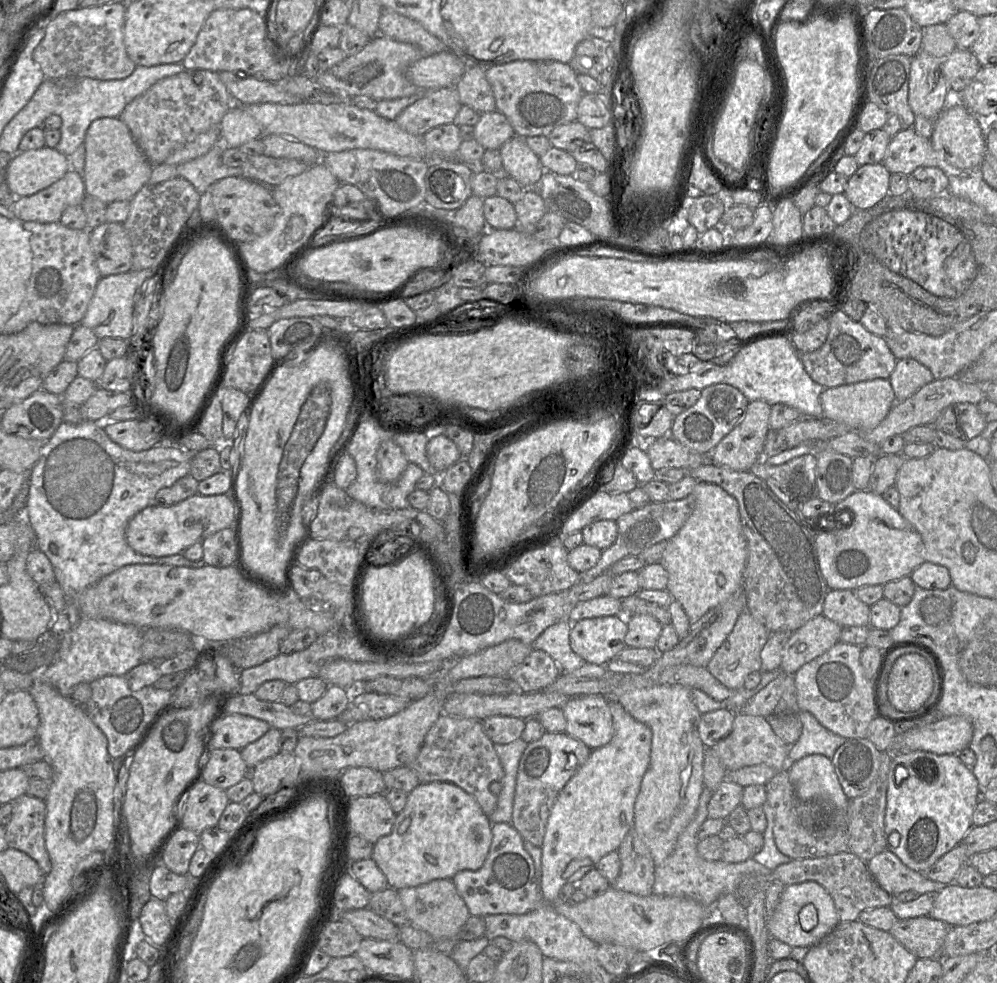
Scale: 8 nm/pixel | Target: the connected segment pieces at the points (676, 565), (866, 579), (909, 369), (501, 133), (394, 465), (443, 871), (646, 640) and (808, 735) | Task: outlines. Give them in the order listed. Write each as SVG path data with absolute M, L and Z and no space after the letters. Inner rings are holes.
M697 482L692 493L692 512L680 530L668 540L659 563L668 573L666 590L678 601L690 624L710 609L743 589L747 545L737 500L720 486Z
M868 490L854 491L835 504L824 522L823 531L815 528L815 547L829 590L856 590L865 585L884 585L910 576L925 562L920 534L882 495Z
M911 358L898 360L889 378L896 402L905 401L933 380L931 371Z
M500 111L482 113L474 126L474 139L485 149L499 149L515 136L507 117Z
M391 439L381 442L376 459L377 477L381 482L397 480L409 464L402 449Z
M451 782L420 783L408 793L406 805L397 814L391 833L374 843L371 858L387 878L388 887L400 890L435 879L452 879L462 870L479 870L487 858L491 842L492 823L474 796Z
M636 614L626 617L628 632L624 638L626 647L656 648L663 625L654 617Z
M800 711L799 717L802 732L797 742L788 748L789 763L814 754L832 759L836 750L847 741L823 727L811 713Z

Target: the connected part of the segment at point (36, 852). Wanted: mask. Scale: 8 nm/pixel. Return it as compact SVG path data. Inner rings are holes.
M24 794L9 803L13 807L11 820L5 826L8 848L28 854L48 874L51 861L45 846L45 801Z

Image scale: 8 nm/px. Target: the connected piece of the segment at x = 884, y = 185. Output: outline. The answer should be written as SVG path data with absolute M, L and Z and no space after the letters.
M883 163L860 166L848 178L844 194L855 210L872 208L890 195L890 177Z

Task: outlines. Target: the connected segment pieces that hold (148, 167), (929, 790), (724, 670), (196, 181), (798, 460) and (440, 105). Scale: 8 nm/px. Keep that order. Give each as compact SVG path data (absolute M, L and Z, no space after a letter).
M120 118L94 120L86 131L84 145L86 154L83 180L87 195L95 196L106 204L130 200L148 183L153 166Z
M932 753L932 757L917 760L909 770L898 766L895 773L894 767L890 762L885 835L888 839L893 832L899 833L900 842L897 847L888 844L887 850L908 868L925 871L959 844L973 827L973 812L980 800L978 781L956 754Z
M742 611L731 633L717 649L706 669L726 688L731 690L744 688L745 680L750 673L761 672L761 650L770 634L771 632L748 611Z
M219 142L206 154L178 165L177 176L188 180L199 194L224 177L242 176L241 167L229 167L222 163L224 147L223 142Z
M805 454L775 466L762 459L749 471L765 481L789 509L798 512L804 502L817 497L816 467L816 456Z
M443 87L426 94L406 107L396 118L396 124L406 132L423 136L430 129L451 124L462 107L455 87Z

